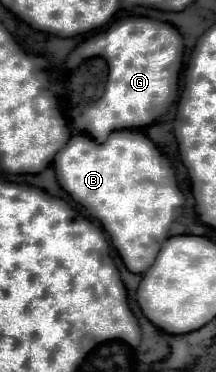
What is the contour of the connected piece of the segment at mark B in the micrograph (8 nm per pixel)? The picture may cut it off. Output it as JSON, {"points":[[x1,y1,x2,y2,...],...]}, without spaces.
{"points":[[114,131,104,145,94,143,88,135,72,135,66,147,54,157,54,169,58,185,102,223,126,269,130,273,144,273,152,265,160,245,166,241,166,233,174,221,176,209,184,203,184,195,176,187,174,169,170,167,168,159,160,155,156,145,140,131]]}

